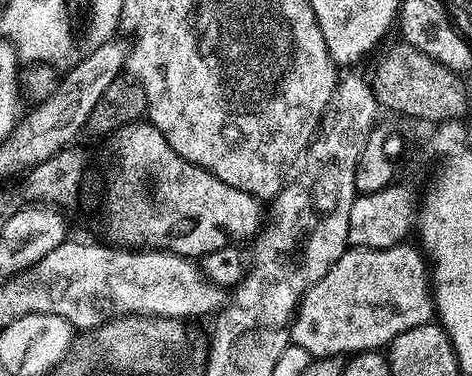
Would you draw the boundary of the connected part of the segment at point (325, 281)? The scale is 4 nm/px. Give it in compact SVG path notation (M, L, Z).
M403 244L401 246L389 246L383 250L363 250L361 248L347 249L343 256L336 260L329 272L312 287L302 298L301 306L298 307L296 317L288 330L289 341L295 346L304 348L314 358L336 358L339 356L353 356L361 354L363 350L378 350L389 347L400 332L408 332L417 326L425 326L435 317L436 307L434 305L434 295L432 293L432 274L428 269L428 258L417 245Z

